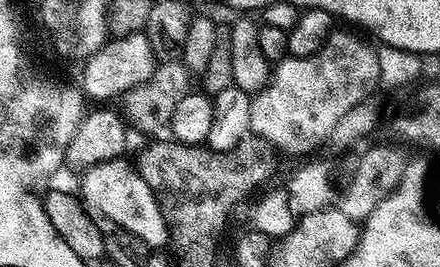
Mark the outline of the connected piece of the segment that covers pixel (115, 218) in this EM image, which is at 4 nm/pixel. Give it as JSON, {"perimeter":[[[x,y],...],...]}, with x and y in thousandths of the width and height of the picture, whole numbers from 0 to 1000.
{"perimeter":[[[286,588],[257,596],[200,629],[184,659],[184,742],[234,824],[241,816],[243,839],[291,858],[291,873],[309,873],[309,888],[318,888],[318,903],[334,910],[343,933],[375,929],[368,921],[386,910],[386,846],[368,813],[368,787],[359,745],[350,734],[350,712],[314,644],[311,622],[291,599]]]}

